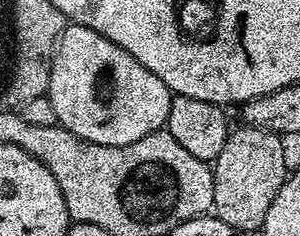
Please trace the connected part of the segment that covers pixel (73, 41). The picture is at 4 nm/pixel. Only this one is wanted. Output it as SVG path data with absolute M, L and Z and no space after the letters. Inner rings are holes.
M72 22L66 23L63 34L57 40L57 49L53 51L51 82L47 95L51 106L55 106L57 123L61 127L71 130L79 138L107 146L127 146L131 142L139 142L139 138L147 134L162 131L174 98L174 93L169 91L168 86L155 78L155 74L151 74L147 66L127 54L127 50L103 38L103 34Z

